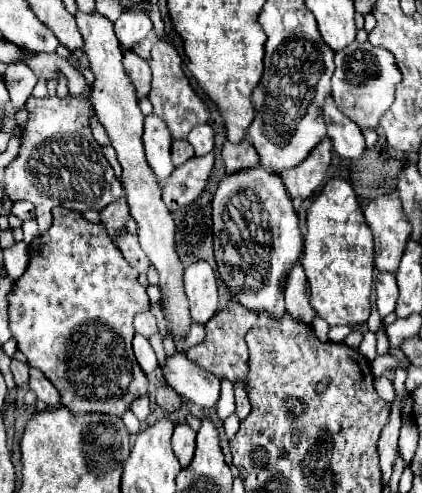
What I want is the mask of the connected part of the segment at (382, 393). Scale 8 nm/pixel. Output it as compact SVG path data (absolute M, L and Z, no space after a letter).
M377 376L377 378L373 380L373 386L375 386L379 398L383 398L383 400L389 402L389 404L393 404L393 400L395 400L395 390L393 390L391 380L387 380L385 376Z

